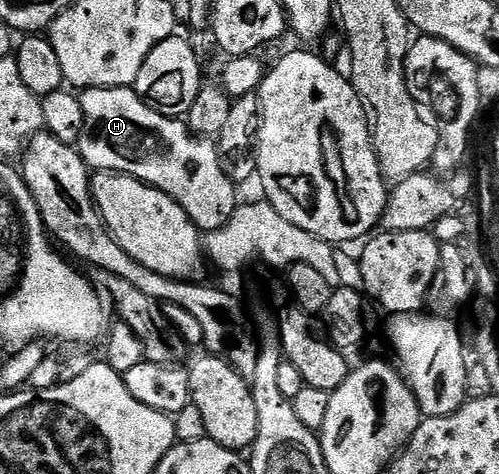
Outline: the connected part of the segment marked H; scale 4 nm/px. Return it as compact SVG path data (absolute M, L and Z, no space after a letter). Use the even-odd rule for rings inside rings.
M90 87L80 92L79 98L83 107L83 133L79 150L81 157L85 161L85 166L97 173L116 173L119 175L132 175L134 179L138 179L140 183L147 183L151 187L158 187L164 195L170 195L177 204L184 209L187 217L191 217L193 224L202 232L208 233L219 229L223 225L227 225L227 221L231 217L231 213L239 206L239 198L237 199L238 188L223 173L223 169L219 165L219 153L217 152L216 142L212 138L204 135L194 135L189 129L188 122L182 121L180 118L172 115L164 115L155 109L151 109L137 96L133 87Z

